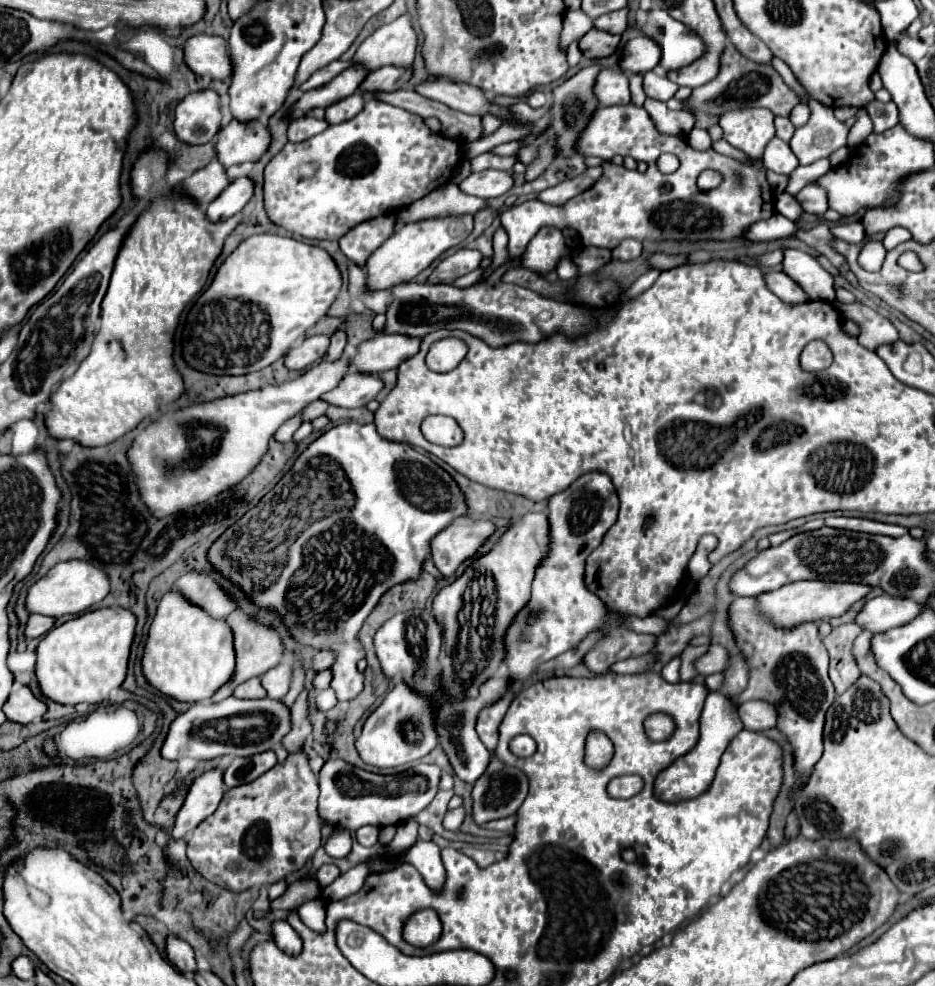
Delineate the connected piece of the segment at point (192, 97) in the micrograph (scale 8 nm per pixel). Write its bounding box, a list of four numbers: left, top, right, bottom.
[173,90,221,144]

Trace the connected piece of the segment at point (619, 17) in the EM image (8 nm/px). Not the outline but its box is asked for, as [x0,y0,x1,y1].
[593,8,627,34]

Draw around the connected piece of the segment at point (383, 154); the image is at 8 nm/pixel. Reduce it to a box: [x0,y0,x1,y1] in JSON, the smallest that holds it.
[265,98,461,240]

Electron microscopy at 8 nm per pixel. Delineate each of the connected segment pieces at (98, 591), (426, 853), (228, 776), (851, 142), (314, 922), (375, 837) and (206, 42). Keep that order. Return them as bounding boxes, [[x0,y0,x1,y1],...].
[[27,560,109,618],[403,842,445,892],[223,750,277,788],[848,109,873,147],[297,900,325,932],[356,826,381,845],[183,34,231,80]]

